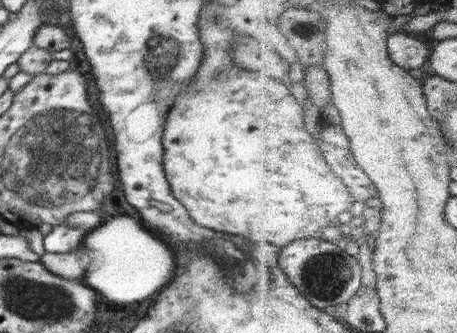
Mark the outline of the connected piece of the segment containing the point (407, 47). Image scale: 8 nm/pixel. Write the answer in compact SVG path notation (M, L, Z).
M399 30L391 35L389 49L392 58L407 69L422 69L427 62L430 62L432 56L431 46L410 36L406 30Z

